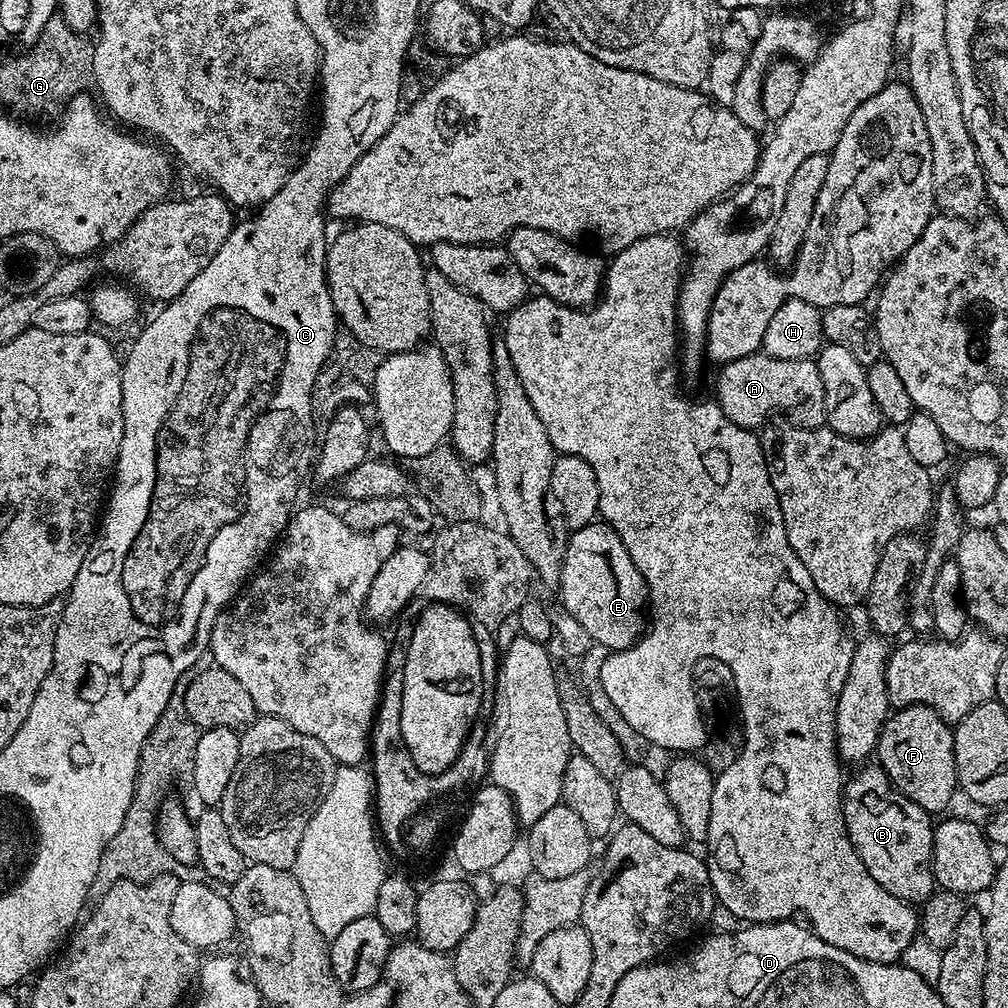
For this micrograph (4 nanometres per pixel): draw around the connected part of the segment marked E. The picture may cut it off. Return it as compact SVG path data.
M593 522L569 535L559 588L563 611L577 620L604 650L621 652L644 635L648 589L638 566L634 566L634 558L630 558L622 538L609 524Z

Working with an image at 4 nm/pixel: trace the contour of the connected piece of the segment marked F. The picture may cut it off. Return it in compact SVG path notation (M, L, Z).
M911 704L895 709L880 727L874 756L892 785L929 814L942 811L952 795L957 795L952 728L930 706Z

